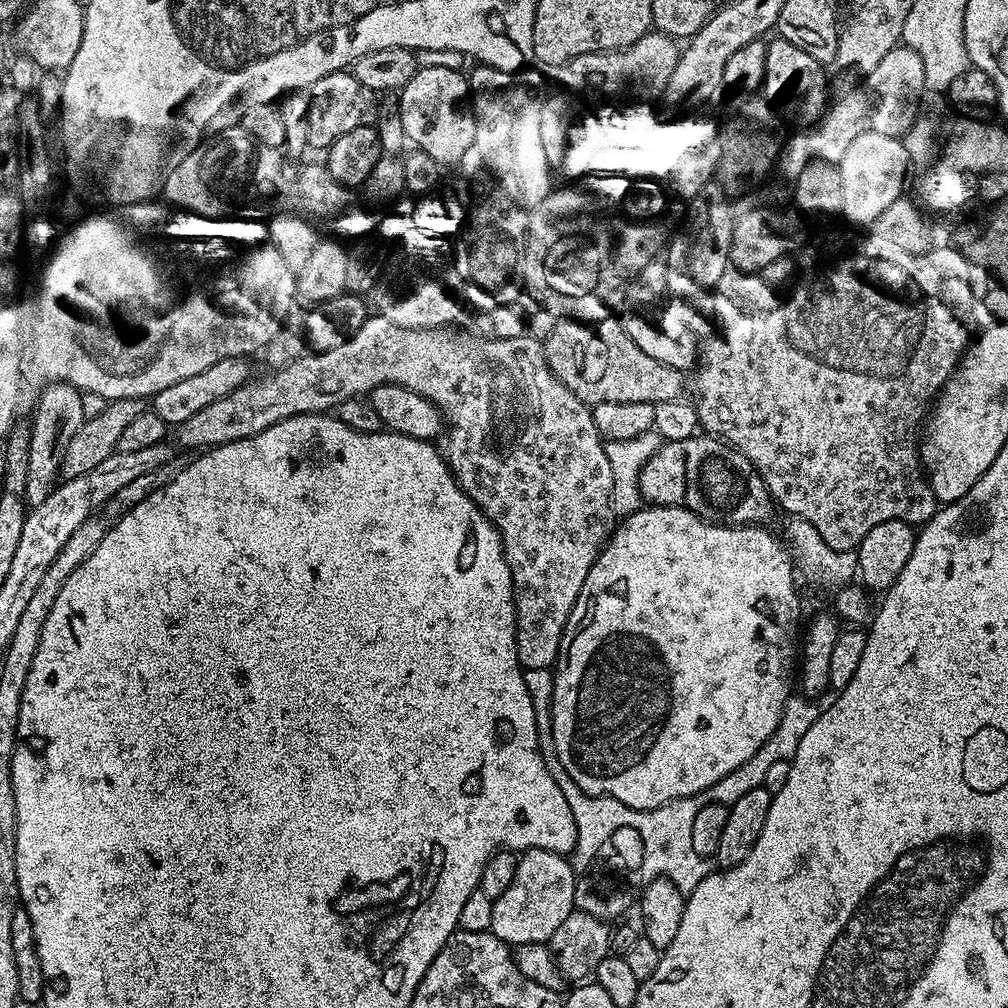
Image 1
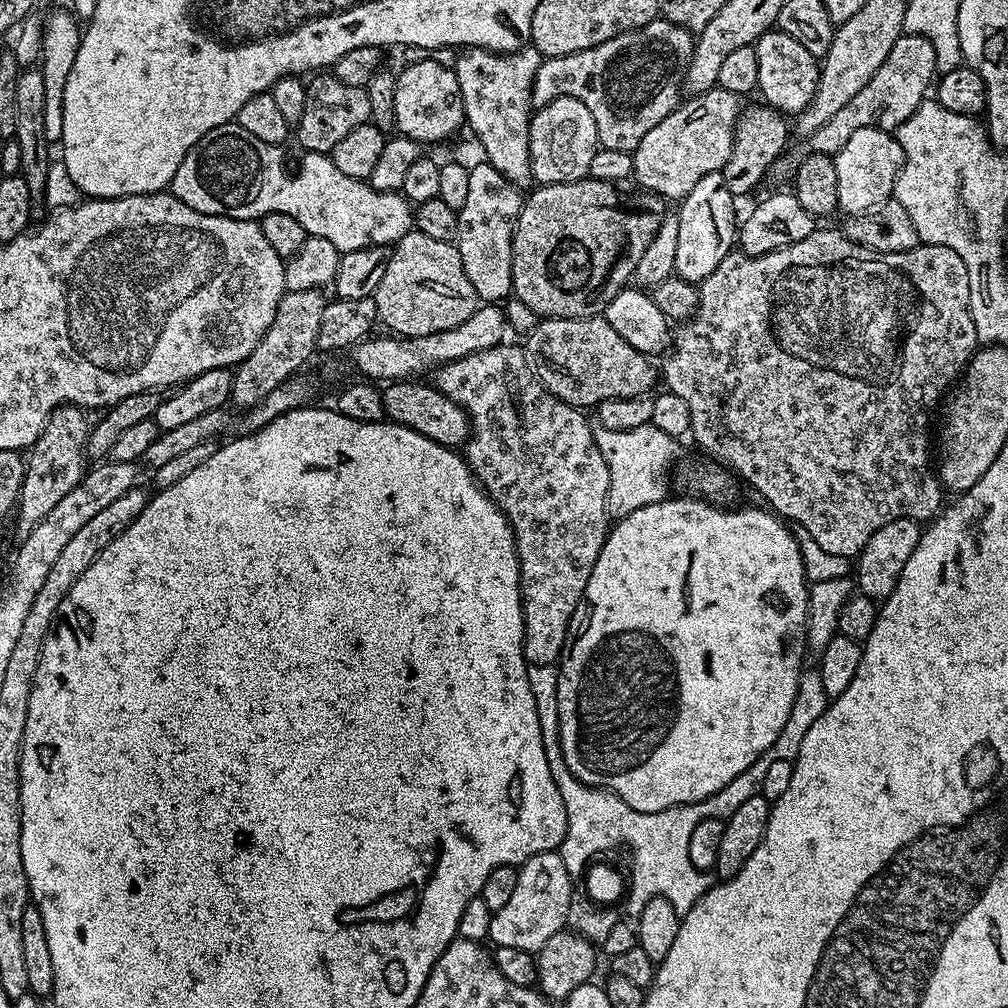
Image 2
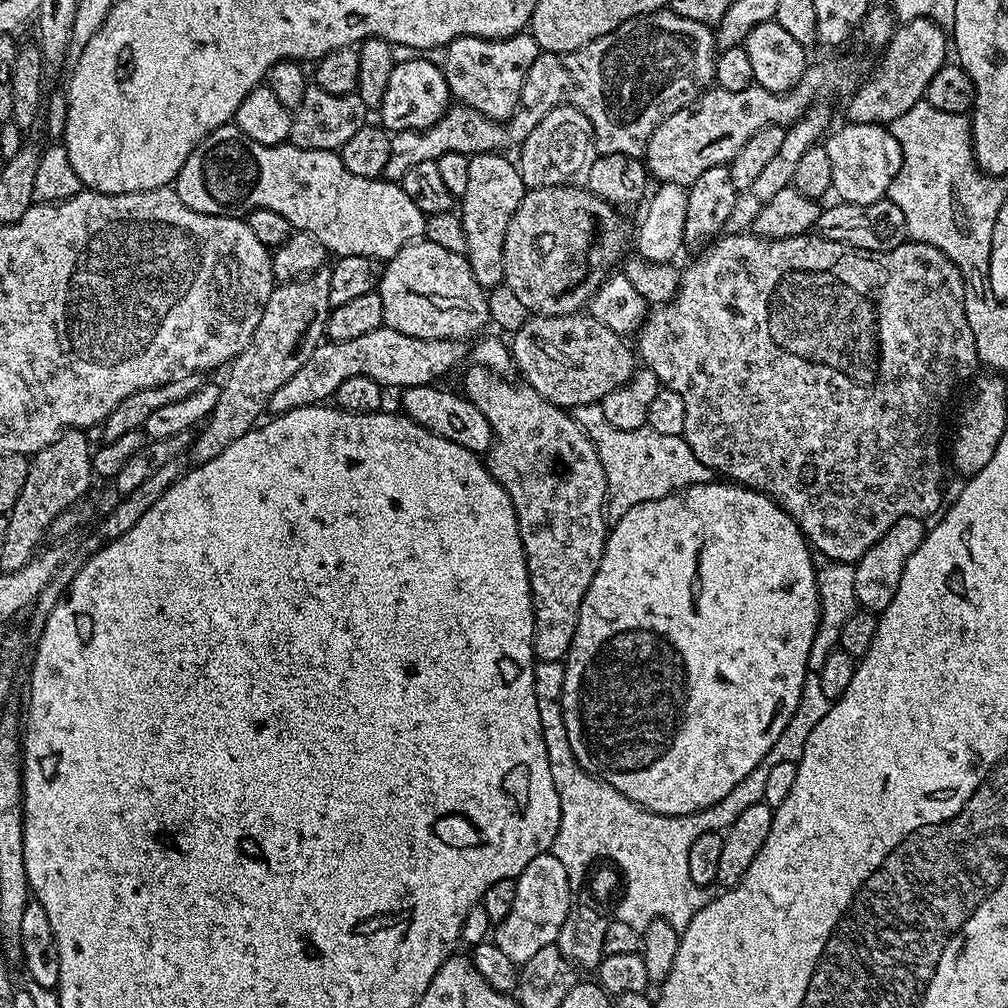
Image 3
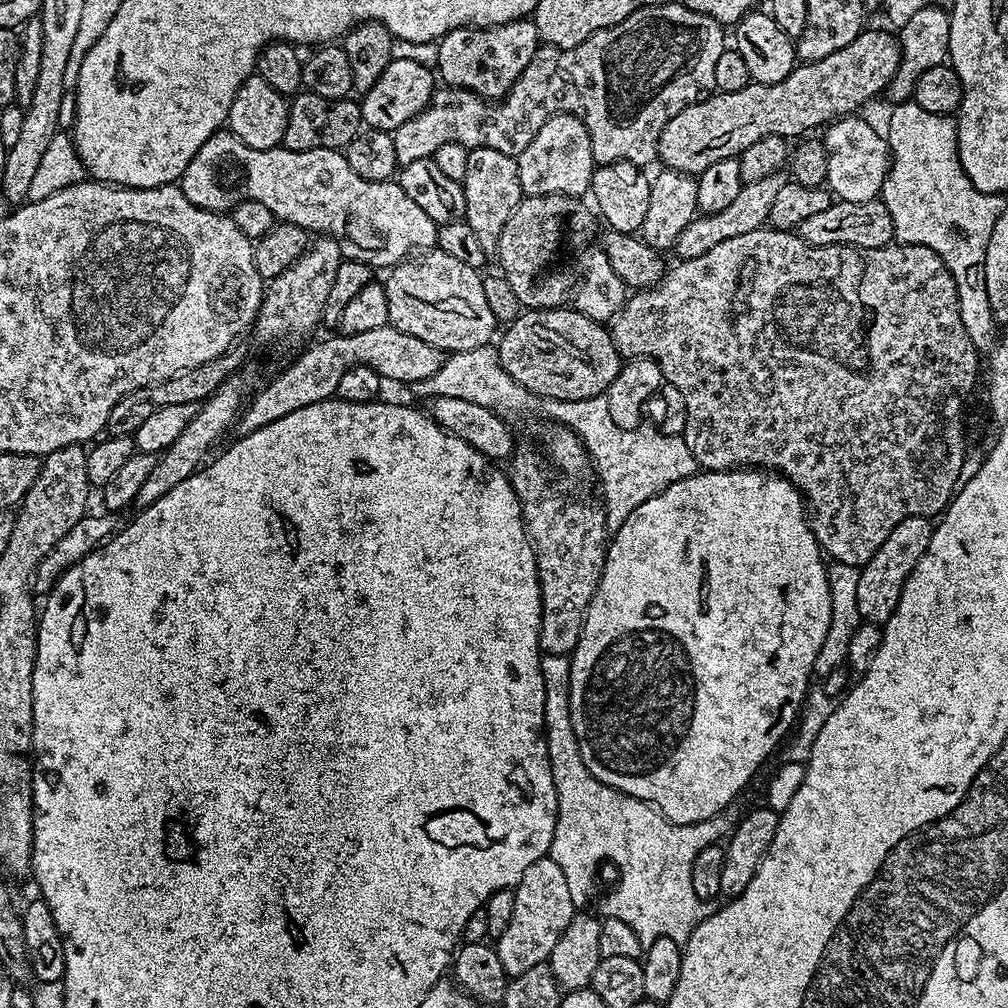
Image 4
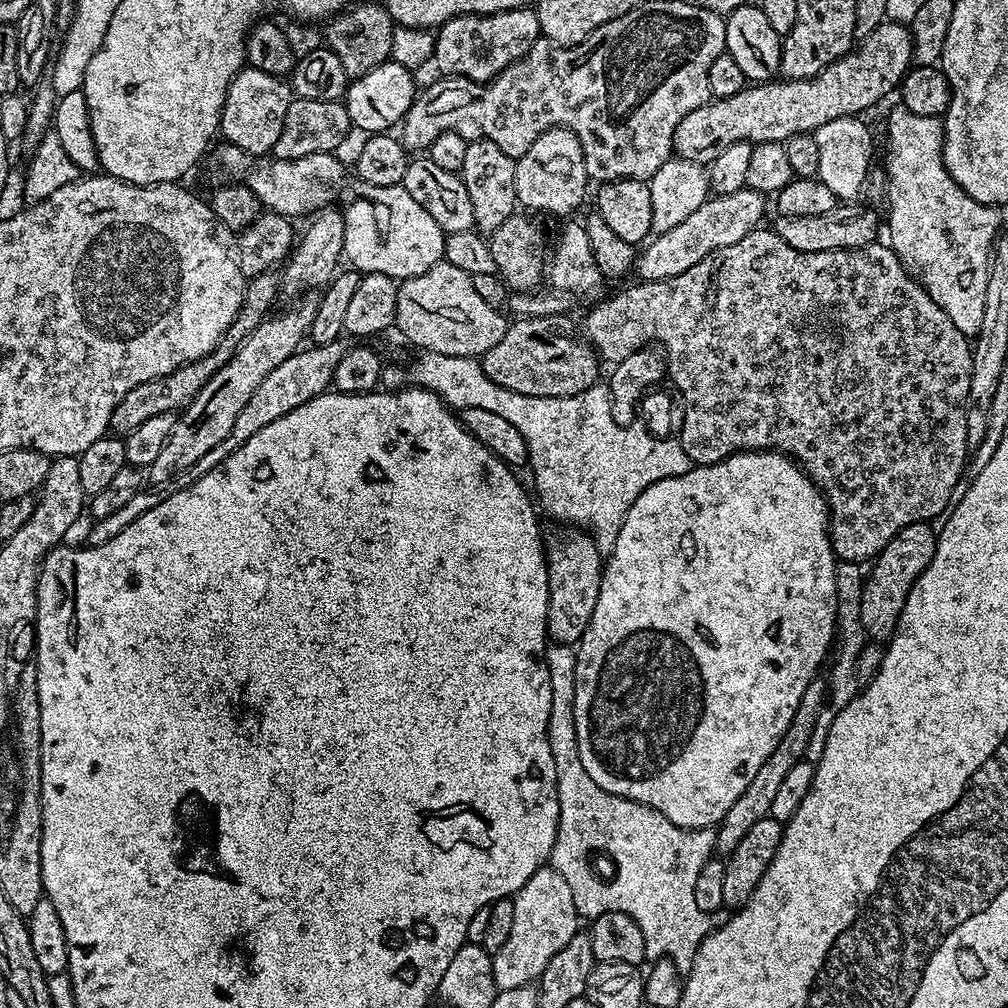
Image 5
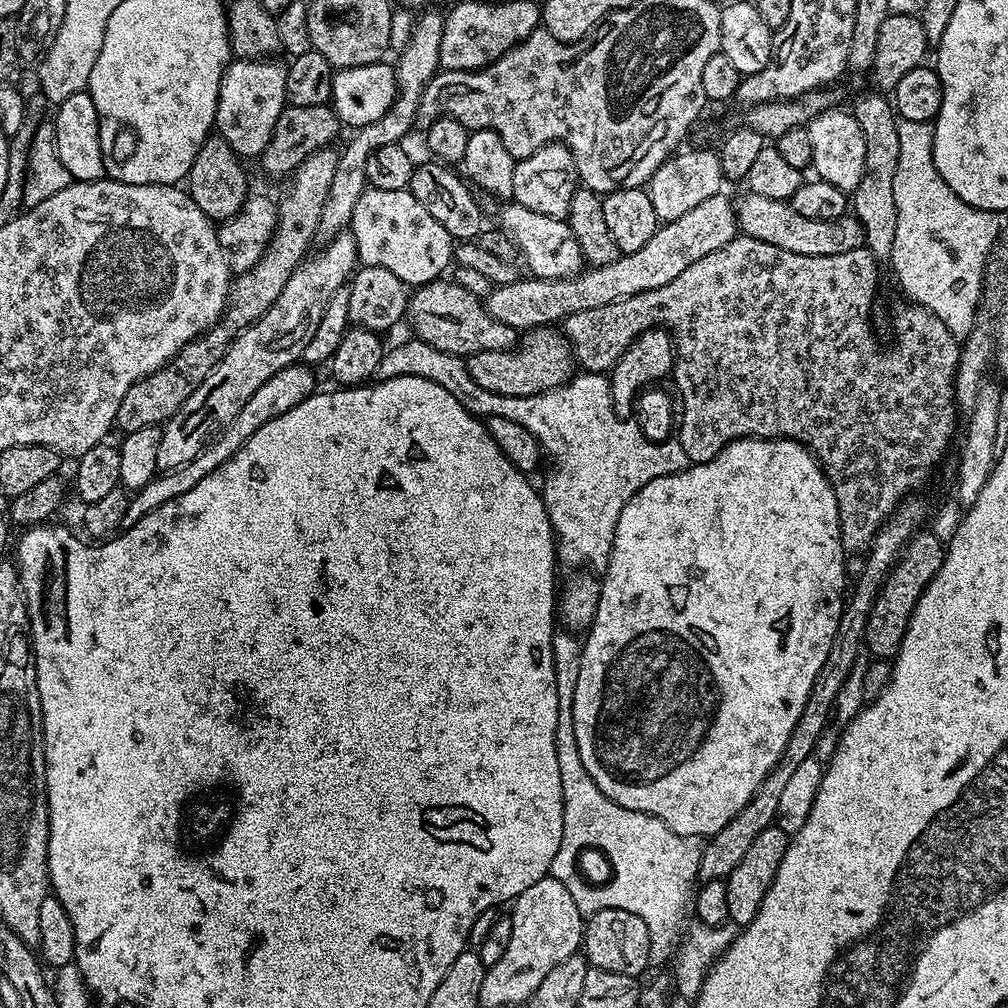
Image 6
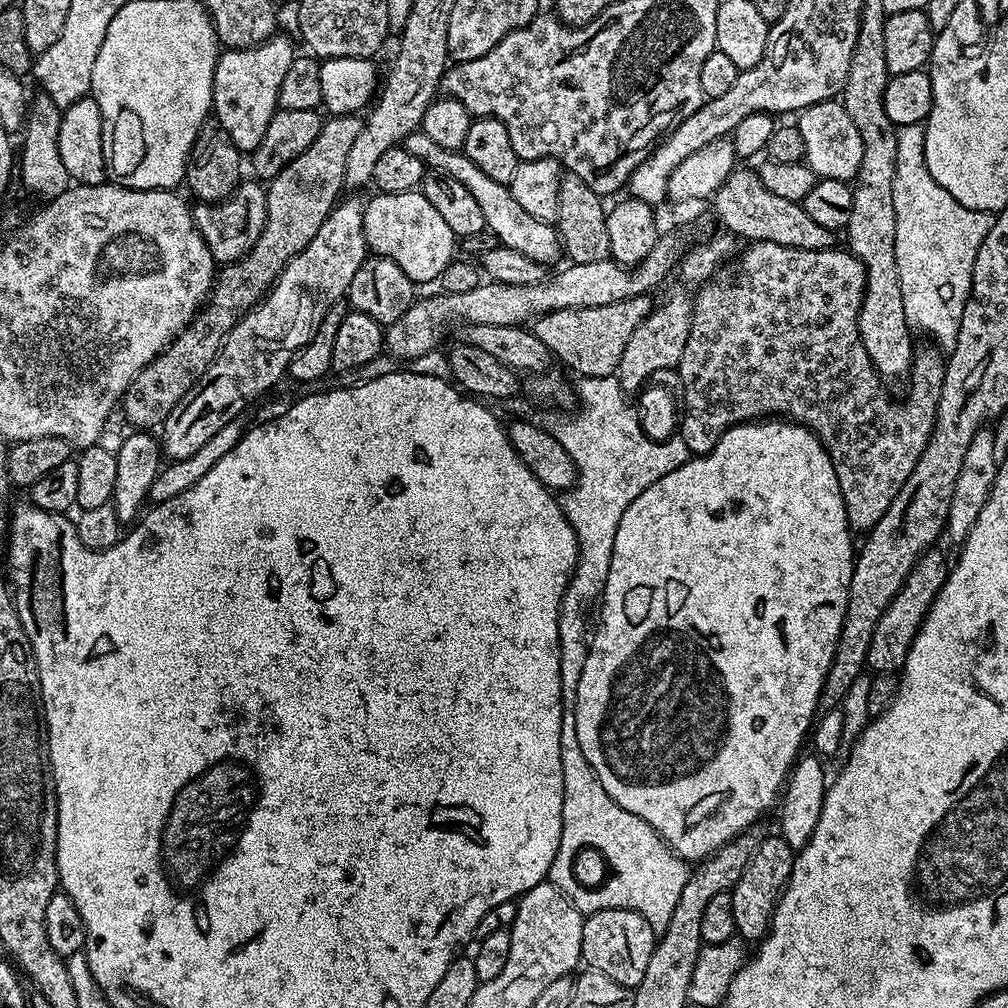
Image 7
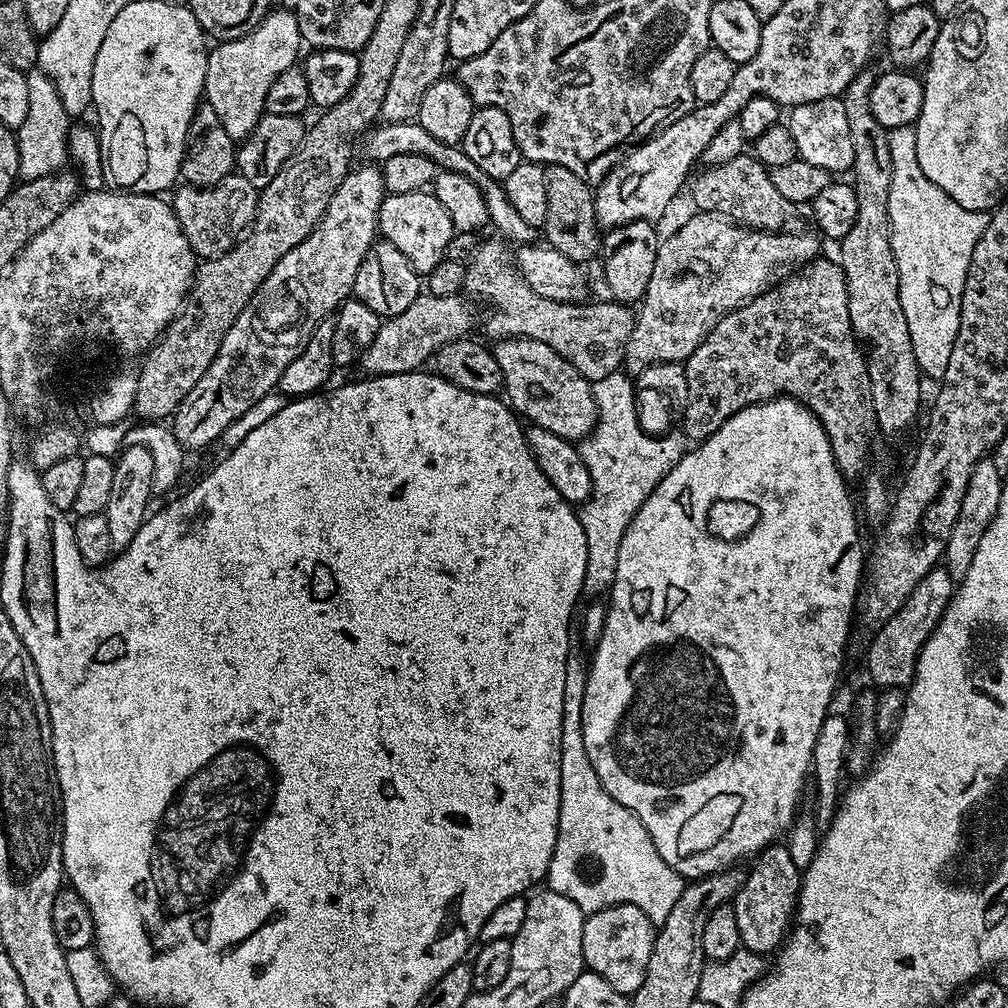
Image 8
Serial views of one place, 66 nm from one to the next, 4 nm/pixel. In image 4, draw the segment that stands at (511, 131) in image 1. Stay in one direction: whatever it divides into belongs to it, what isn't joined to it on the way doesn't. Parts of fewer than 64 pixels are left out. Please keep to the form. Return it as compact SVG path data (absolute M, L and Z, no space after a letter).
M532 18L489 28L455 28L440 37L437 43L438 76L445 85L465 88L483 100L503 100L526 66L530 66L530 58L534 58L541 44L536 21Z

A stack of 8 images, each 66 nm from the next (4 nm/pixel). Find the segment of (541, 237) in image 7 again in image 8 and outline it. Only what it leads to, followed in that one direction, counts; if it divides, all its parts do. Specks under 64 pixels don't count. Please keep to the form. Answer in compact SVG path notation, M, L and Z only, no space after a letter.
M415 119L398 121L393 124L381 123L379 126L373 127L363 137L363 144L365 152L372 159L369 161L372 162L389 160L394 154L422 154L424 158L430 158L436 164L437 169L462 174L466 178L470 178L476 183L478 190L482 190L482 194L486 198L491 227L493 229L496 227L501 232L497 232L501 237L507 238L509 241L516 240L517 245L527 244L537 239L537 229L531 228L526 222L522 222L522 217L518 215L518 210L514 210L514 206L510 206L510 198L506 198L504 185L501 181L482 174L482 170L478 170L478 165L470 158L466 158L463 147L438 142L438 138L433 138L428 131L422 130L422 126Z

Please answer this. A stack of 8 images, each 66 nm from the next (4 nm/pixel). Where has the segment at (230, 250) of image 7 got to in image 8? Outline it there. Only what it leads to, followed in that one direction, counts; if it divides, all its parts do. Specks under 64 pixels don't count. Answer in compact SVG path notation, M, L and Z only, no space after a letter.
M231 174L211 188L199 188L190 183L185 183L183 187L177 187L171 193L170 203L197 257L211 258L226 254L256 219L260 193L257 188L250 186L250 182L246 182L244 176Z

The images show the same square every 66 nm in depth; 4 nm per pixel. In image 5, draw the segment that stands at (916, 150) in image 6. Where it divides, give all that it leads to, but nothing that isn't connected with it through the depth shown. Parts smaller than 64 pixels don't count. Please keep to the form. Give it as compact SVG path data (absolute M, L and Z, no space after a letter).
M903 106L888 112L888 168L886 167L886 193L888 192L888 220L886 216L887 243L905 268L918 277L925 290L950 314L950 322L962 334L975 338L980 333L982 314L986 306L986 282L990 257L996 237L1002 227L1001 209L995 204L983 204L958 186L944 165L944 121L938 116L914 114Z

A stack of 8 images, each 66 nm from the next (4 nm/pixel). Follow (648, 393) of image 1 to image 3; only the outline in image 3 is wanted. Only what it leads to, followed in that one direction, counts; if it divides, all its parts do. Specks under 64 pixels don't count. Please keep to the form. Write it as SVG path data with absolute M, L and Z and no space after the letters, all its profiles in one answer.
M587 314L533 315L517 332L511 333L510 356L513 361L516 359L516 364L524 375L521 377L530 387L538 390L538 394L542 394L542 398L546 398L551 404L557 404L565 410L574 410L583 404L599 404L602 398L606 398L606 394L625 384L638 367L637 357L629 341Z

